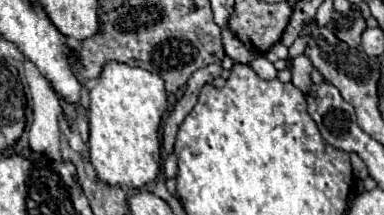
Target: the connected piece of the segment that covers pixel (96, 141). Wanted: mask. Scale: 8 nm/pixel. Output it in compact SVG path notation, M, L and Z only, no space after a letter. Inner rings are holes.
M108 62L104 66L98 84L90 90L90 162L102 182L110 186L126 186L136 190L158 176L162 160L158 128L166 108L168 98L164 82L162 78L158 78L158 74L150 74L148 70L126 66L120 62Z

